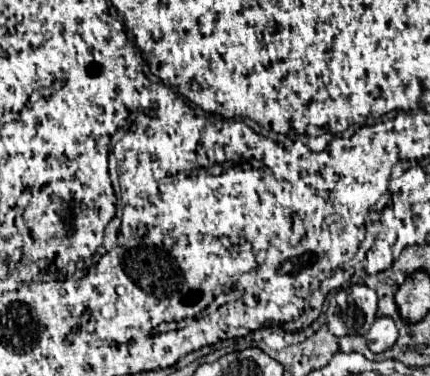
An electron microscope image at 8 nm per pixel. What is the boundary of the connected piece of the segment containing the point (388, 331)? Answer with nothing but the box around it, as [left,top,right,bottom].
[366,317,398,353]

